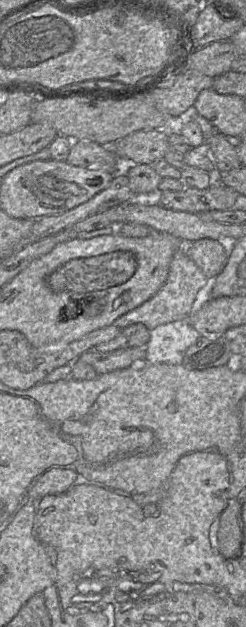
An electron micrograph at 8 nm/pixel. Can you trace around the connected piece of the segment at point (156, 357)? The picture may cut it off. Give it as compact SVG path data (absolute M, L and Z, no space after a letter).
M188 318L159 325L150 331L144 362L181 364L186 350L199 337L200 333L190 324Z

